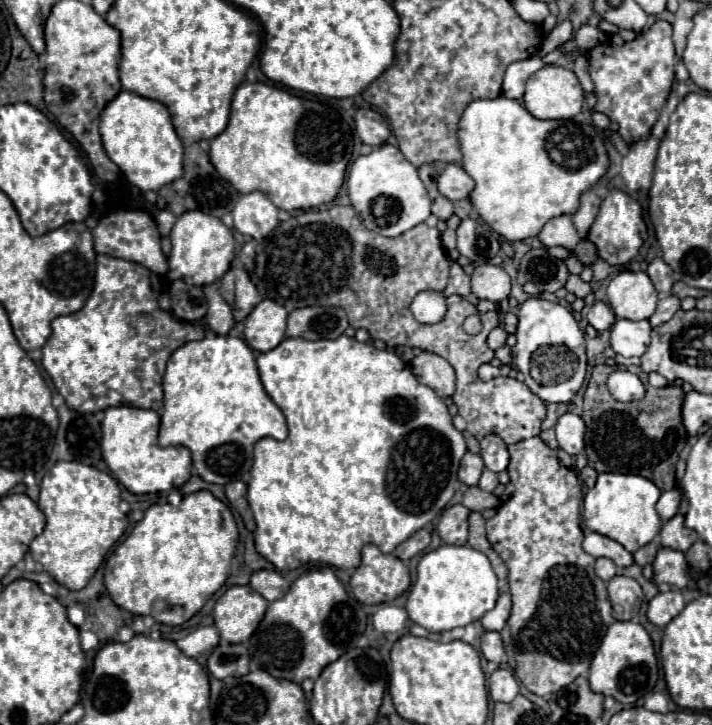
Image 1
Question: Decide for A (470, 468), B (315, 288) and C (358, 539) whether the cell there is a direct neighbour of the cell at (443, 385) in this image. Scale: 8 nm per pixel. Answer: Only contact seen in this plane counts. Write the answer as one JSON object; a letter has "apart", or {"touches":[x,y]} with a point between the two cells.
{"A":"apart","B":{"touches":[446,361]},"C":{"touches":[423,383]}}

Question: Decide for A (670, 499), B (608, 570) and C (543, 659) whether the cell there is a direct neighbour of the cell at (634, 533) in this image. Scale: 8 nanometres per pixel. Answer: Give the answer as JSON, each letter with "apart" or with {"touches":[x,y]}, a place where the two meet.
{"A":{"touches":[656,508]},"B":"apart","C":{"touches":[581,509]}}

